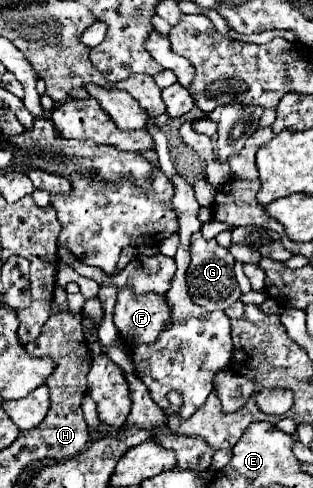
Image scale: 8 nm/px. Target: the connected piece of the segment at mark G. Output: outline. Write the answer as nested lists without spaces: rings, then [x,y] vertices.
[[[195,232],[195,236],[191,238],[191,264],[187,268],[187,286],[195,304],[205,306],[209,310],[227,310],[233,302],[241,298],[233,264],[235,264],[235,258],[227,248],[219,246],[215,238],[205,240],[201,232]]]

